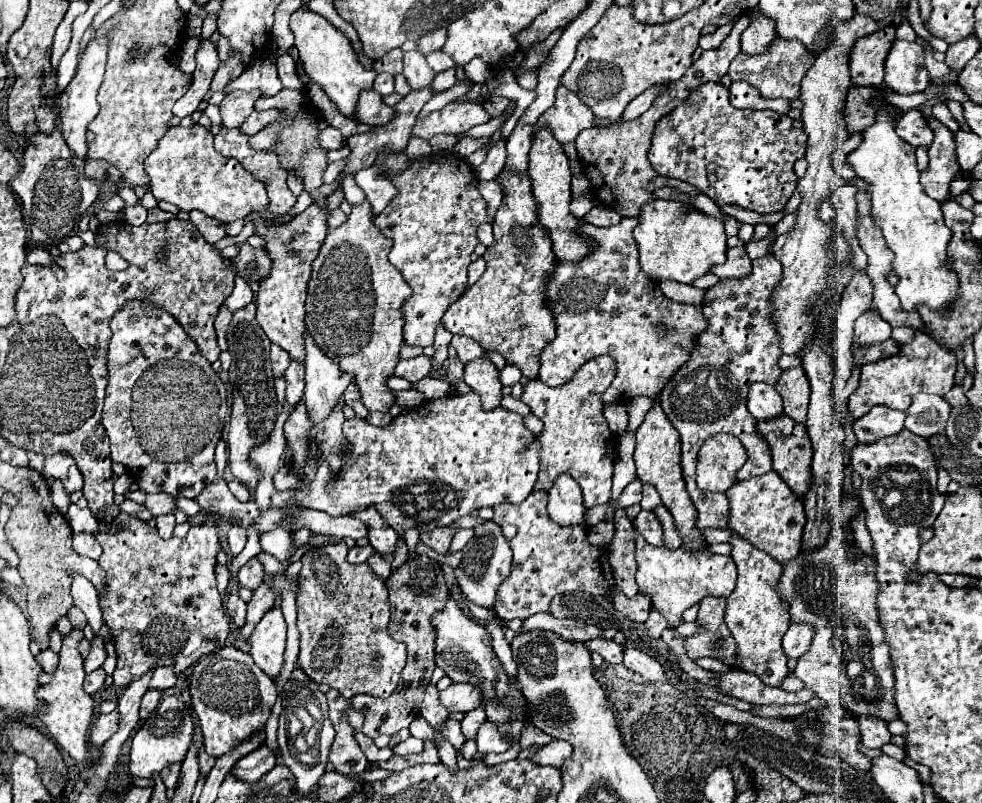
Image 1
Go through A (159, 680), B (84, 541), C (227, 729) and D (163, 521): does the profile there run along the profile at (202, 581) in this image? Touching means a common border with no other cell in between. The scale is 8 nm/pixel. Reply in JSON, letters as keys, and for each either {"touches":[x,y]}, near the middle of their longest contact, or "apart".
{"A":{"touches":[167,665]},"B":{"touches":[100,545]},"C":{"touches":[208,653]},"D":{"touches":[160,536]}}

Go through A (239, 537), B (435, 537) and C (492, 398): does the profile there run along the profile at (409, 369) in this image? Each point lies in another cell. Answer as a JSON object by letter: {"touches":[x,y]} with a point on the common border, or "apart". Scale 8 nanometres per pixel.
{"A":"apart","B":"apart","C":"apart"}

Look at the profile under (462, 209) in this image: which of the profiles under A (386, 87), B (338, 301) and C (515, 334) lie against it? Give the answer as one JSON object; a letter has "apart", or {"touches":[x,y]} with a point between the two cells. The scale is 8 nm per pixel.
{"A":"apart","B":{"touches":[398,270]},"C":{"touches":[452,302]}}

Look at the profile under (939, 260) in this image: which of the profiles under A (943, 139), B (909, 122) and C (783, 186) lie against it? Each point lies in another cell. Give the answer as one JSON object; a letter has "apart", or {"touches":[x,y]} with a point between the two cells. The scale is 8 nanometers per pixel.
{"A":{"touches":[925,192]},"B":{"touches":[900,136]},"C":"apart"}

